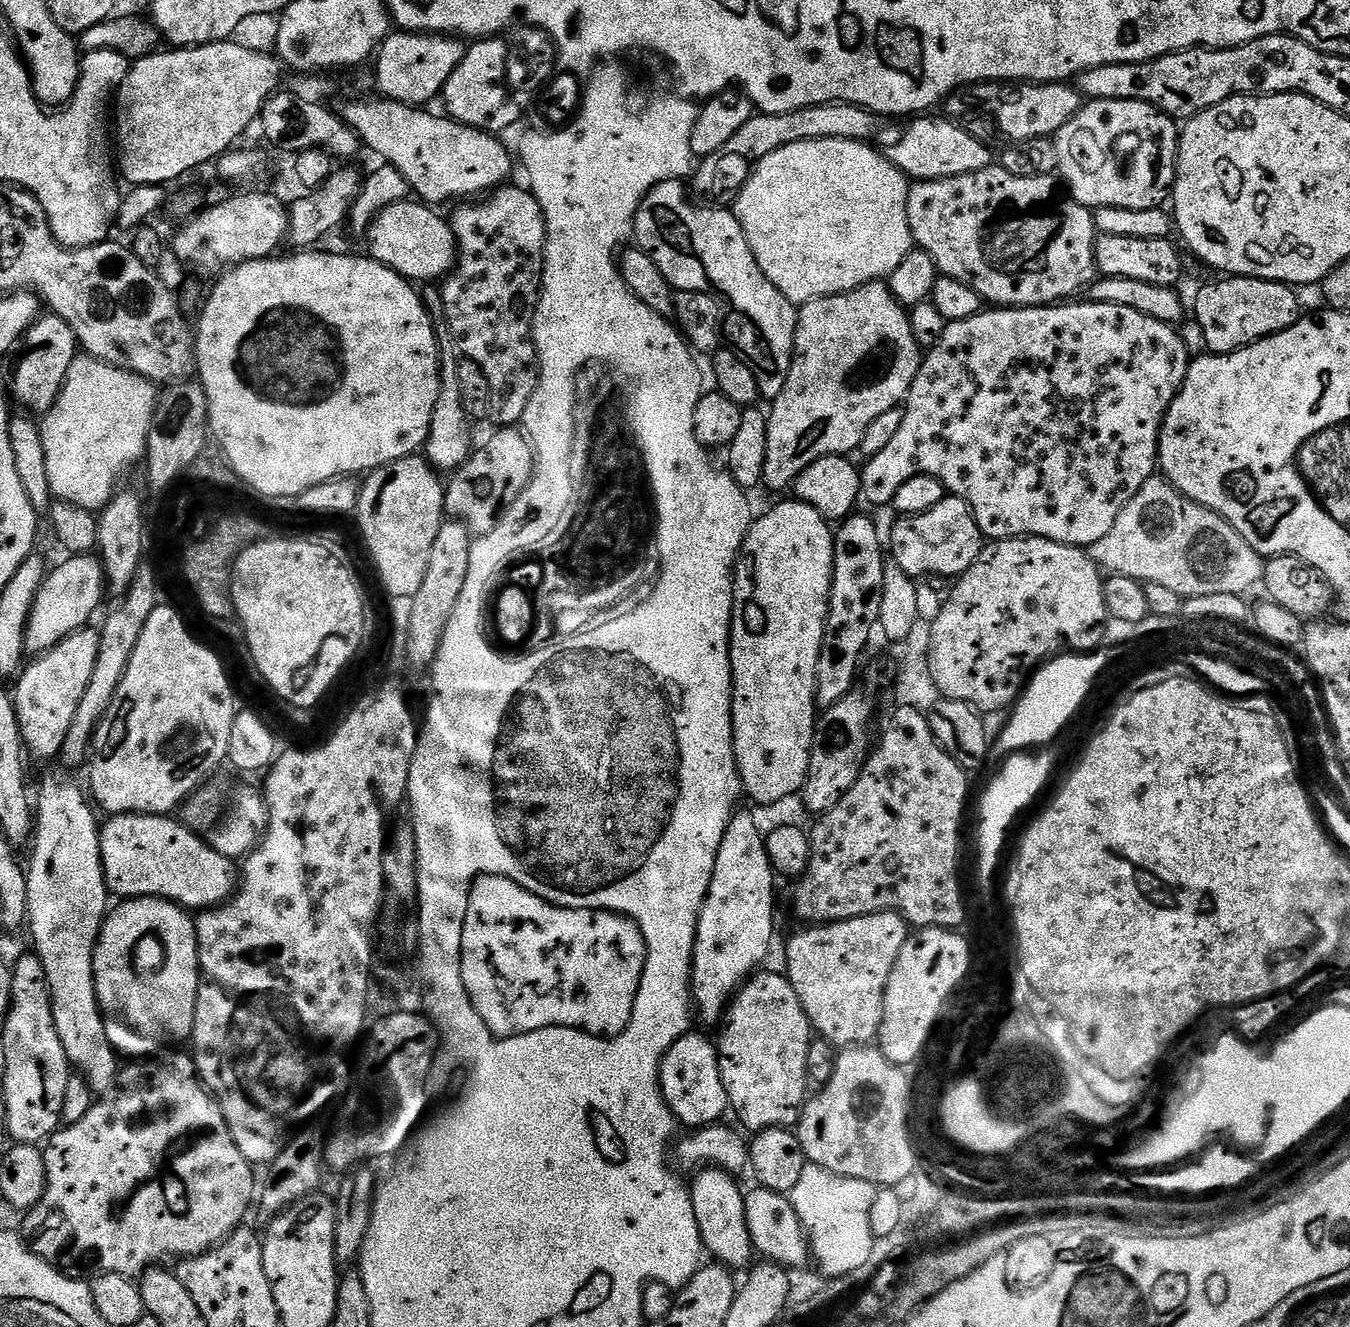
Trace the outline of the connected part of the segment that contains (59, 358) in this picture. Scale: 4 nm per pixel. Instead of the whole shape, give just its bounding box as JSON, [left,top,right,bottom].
[6,315,78,414]

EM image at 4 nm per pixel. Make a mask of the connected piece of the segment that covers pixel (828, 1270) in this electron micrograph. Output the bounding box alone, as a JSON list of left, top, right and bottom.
[790,1163,878,1277]

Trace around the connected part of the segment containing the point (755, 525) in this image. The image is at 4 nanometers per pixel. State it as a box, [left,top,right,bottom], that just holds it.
[730,498,834,804]

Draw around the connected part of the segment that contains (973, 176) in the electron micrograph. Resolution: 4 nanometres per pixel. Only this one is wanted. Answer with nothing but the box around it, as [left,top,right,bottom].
[908,166,1098,308]

